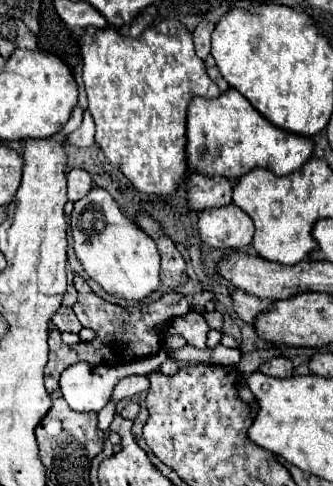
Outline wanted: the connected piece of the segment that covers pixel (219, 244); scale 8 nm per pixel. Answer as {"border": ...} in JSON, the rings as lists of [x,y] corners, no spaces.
{"border":[[[235,203],[199,213],[199,237],[213,249],[241,249],[253,239],[253,221]]]}

